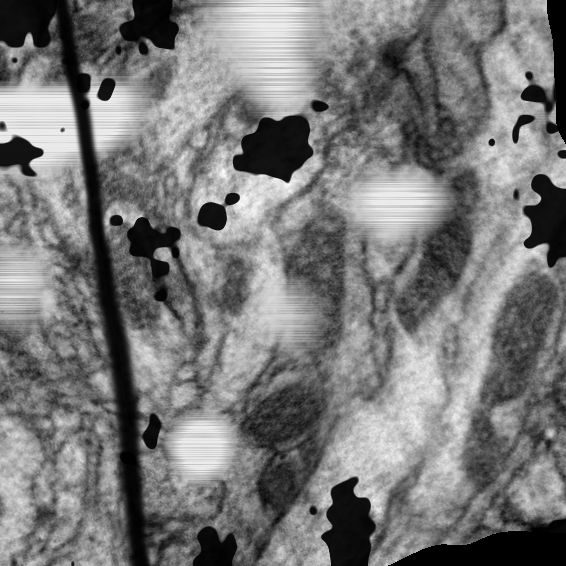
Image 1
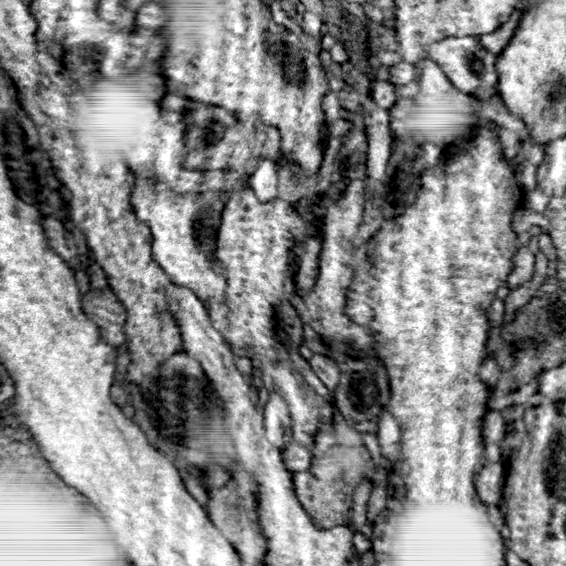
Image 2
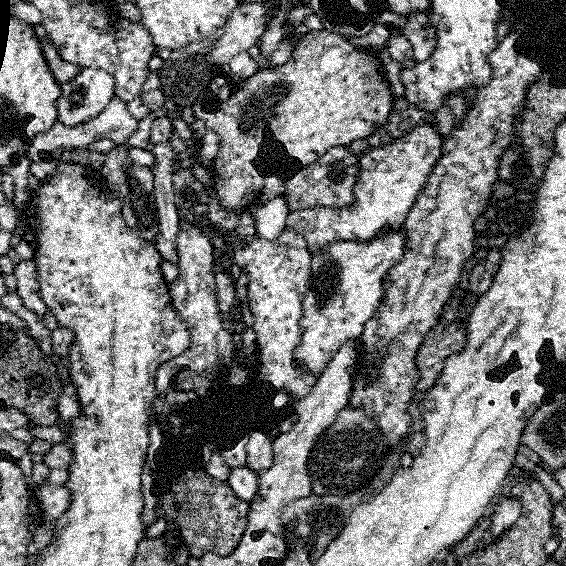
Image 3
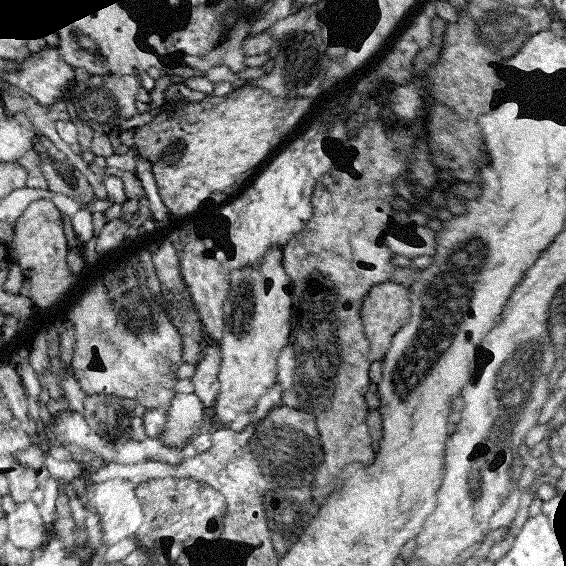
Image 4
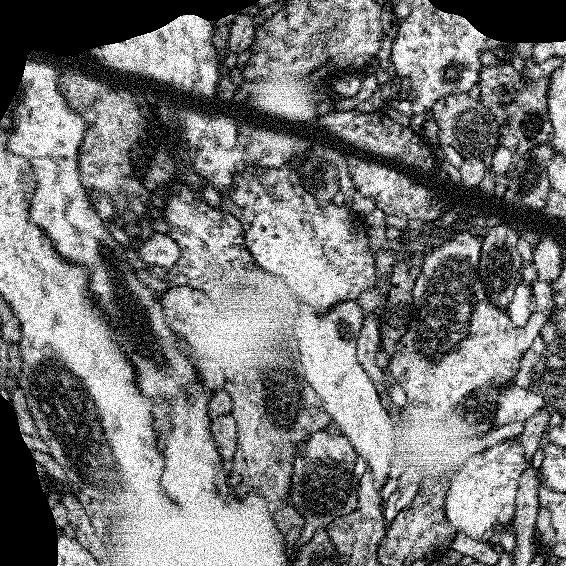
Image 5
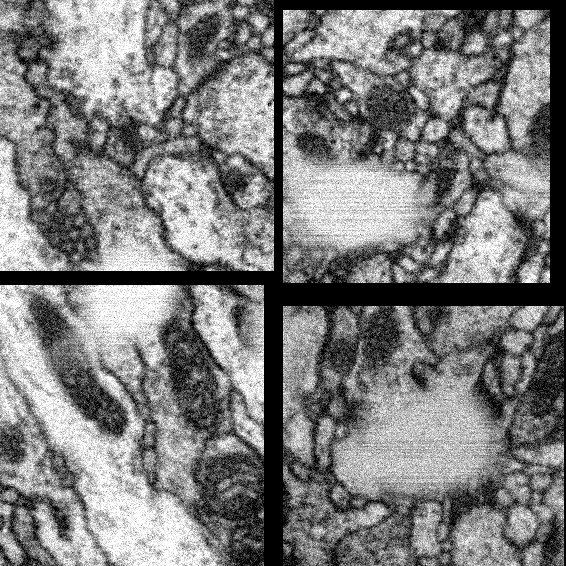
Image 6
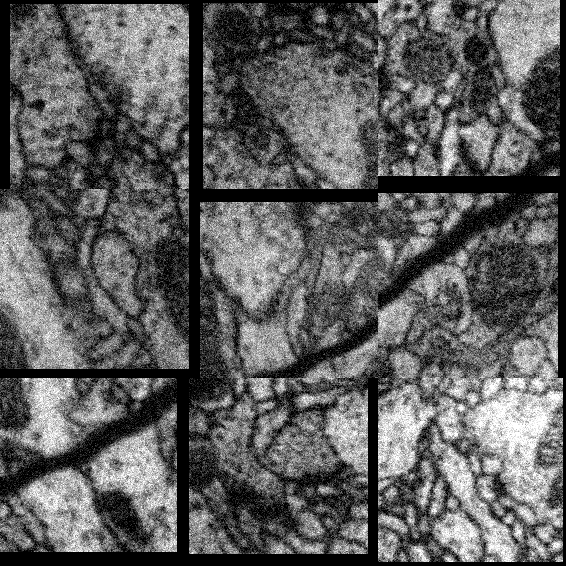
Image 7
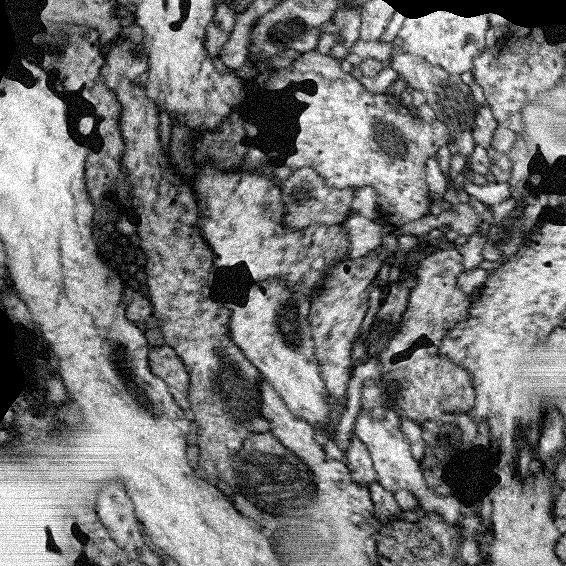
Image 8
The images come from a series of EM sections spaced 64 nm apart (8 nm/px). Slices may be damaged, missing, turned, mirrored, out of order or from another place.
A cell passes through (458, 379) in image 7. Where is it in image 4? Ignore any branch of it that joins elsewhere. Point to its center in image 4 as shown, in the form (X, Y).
(19, 483)

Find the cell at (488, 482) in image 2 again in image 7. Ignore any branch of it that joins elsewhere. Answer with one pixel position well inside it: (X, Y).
(451, 423)

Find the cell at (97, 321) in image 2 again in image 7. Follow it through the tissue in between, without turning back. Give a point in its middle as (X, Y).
(114, 264)

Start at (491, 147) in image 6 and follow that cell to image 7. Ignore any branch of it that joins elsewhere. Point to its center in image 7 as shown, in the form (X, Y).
(514, 109)

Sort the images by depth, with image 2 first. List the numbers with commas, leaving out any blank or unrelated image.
2, 3, 8, 6, 4, 1, 5, 7

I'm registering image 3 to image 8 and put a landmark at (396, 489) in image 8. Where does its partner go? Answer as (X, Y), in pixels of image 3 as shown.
(229, 457)

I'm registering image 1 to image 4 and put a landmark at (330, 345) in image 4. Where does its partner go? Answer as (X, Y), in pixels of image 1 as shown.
(332, 282)

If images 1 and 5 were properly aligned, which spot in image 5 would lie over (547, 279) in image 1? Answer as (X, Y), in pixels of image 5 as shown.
(35, 366)

